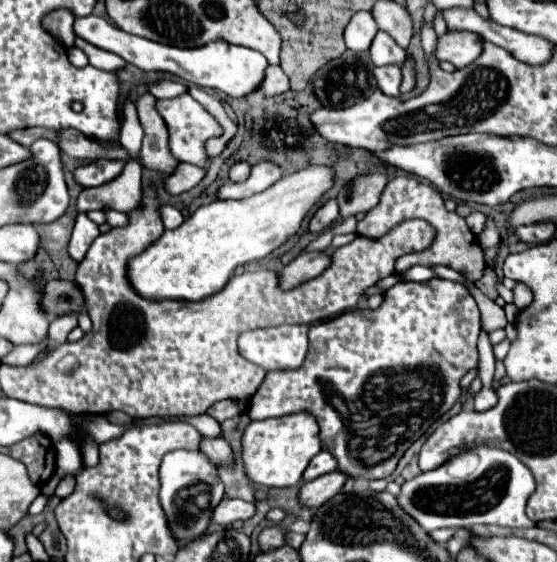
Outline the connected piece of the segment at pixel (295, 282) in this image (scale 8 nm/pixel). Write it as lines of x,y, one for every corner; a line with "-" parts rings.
324,250
324,252
306,252
300,254
298,258
294,258
288,266
284,266
278,274
278,286
282,290
292,290
304,282
308,282
310,278
316,278
330,262
332,250

